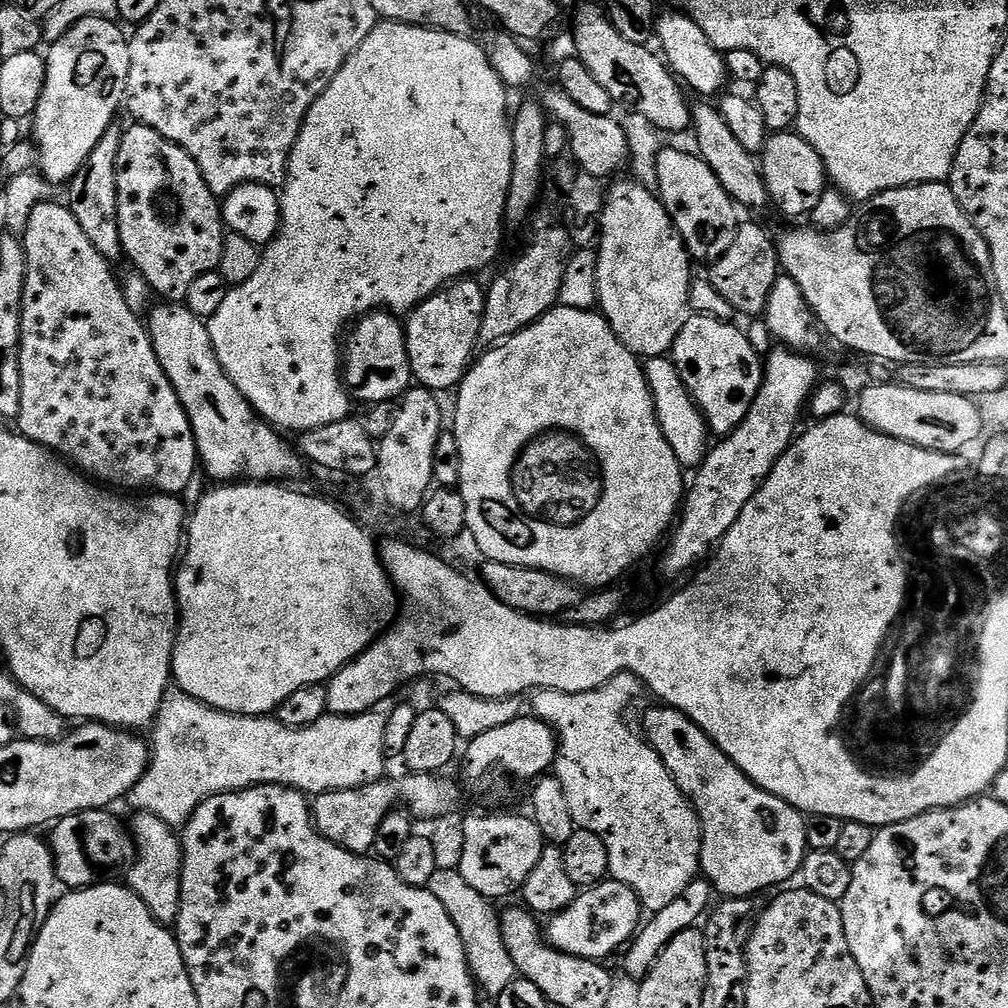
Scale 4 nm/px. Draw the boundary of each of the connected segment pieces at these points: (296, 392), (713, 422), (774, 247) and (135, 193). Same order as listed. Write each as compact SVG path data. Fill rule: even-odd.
M391 22L377 23L376 28L370 30L366 42L362 42L362 46L358 46L358 50L354 50L354 54L350 54L350 58L346 58L342 70L338 70L338 74L334 74L330 86L326 86L326 90L317 98L314 106L310 106L310 110L302 122L302 130L292 147L292 153L288 159L288 176L285 178L282 191L279 193L280 230L276 233L276 239L271 240L263 249L260 257L260 265L258 266L258 271L254 274L254 278L250 278L250 282L246 282L245 284L235 285L235 287L229 290L226 294L226 302L222 302L222 306L218 306L216 313L207 321L208 333L212 339L212 345L216 351L218 362L222 366L222 370L231 378L234 386L238 386L238 390L246 397L249 404L256 409L257 415L267 420L269 424L275 426L277 429L285 430L284 428L293 428L296 434L303 434L305 432L312 432L315 428L330 426L330 422L349 419L351 412L348 411L351 410L352 404L354 405L354 400L345 385L345 379L342 375L342 337L345 335L350 322L377 310L387 310L393 314L407 314L412 309L417 308L425 298L440 291L445 284L451 284L453 280L471 277L473 274L476 274L479 268L486 267L499 254L500 224L502 225L502 221L505 219L504 207L507 204L507 192L511 180L512 125L510 123L510 110L508 112L508 95L510 95L510 92L502 82L502 78L494 70L492 63L488 61L488 53L484 51L483 47L477 41L476 44L474 41L475 39L467 36L455 36L449 32L440 32L436 28L416 28L413 24L393 24Z
M693 314L686 322L686 326L682 326L682 334L678 334L670 353L672 363L690 385L711 431L715 435L717 432L717 437L720 438L730 435L744 421L750 406L758 398L764 381L762 356L756 353L755 346L735 328L736 326L735 323L726 320Z
M741 223L730 250L726 250L722 258L711 261L709 268L712 269L706 272L706 278L741 317L763 317L775 280L782 272L777 241L762 225Z
M133 123L124 128L122 146L118 150L118 170L116 185L118 186L118 230L122 238L125 257L144 275L144 280L154 291L168 302L187 301L191 284L202 274L217 271L222 258L222 242L226 235L226 225L222 215L222 204L218 197L206 186L194 158L186 154L174 142L162 138L150 126ZM164 188L174 188L178 196L182 196L182 216L176 224L162 224L156 216L154 206L160 206L156 192Z

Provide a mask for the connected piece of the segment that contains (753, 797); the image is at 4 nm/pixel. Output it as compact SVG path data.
M656 707L660 708L652 708L645 714L642 735L662 758L668 773L696 809L702 834L700 871L703 879L724 898L752 898L757 895L755 892L764 892L775 884L787 885L787 880L799 873L804 857L810 851L806 842L805 817L782 798L757 786L686 714L682 714L677 708Z

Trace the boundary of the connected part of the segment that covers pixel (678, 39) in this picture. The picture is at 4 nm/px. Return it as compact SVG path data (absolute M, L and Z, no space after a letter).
M679 10L667 11L661 11L656 17L655 39L658 41L658 44L660 40L661 49L659 48L659 51L662 53L663 59L673 73L689 89L692 87L700 95L697 97L719 97L725 91L724 83L729 83L730 80L728 67L724 61L725 53L712 45L710 38L706 38L702 34L702 26L698 26L698 22L691 20L685 12Z

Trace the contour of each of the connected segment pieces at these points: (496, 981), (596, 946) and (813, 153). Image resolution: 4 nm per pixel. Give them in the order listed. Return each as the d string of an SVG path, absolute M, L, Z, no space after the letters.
M437 867L434 878L430 878L427 890L446 906L446 914L454 918L454 926L458 926L458 934L462 938L462 946L466 950L468 969L472 972L472 979L476 981L479 991L492 998L499 998L502 990L510 986L510 982L518 979L518 973L510 954L506 950L506 942L502 938L500 929L501 913L496 912L497 905L488 897L478 894L466 878L455 867Z
M605 878L593 888L583 889L574 903L547 921L546 939L560 952L604 962L611 952L619 953L635 937L641 924L642 909L634 890L622 882Z
M795 131L769 135L758 163L764 173L771 207L784 216L811 217L814 206L818 206L822 194L830 187L830 177L818 150Z

